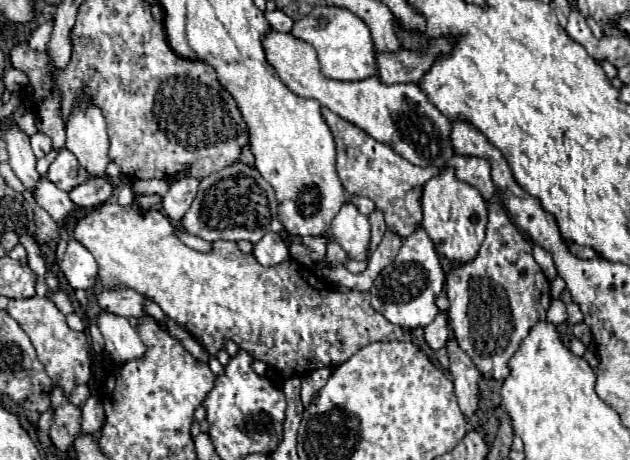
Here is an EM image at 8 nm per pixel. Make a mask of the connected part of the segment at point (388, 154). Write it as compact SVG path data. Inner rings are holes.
M322 108L322 114L336 140L336 152L338 152L336 170L346 192L352 196L370 198L376 204L376 208L384 214L386 230L394 232L402 240L414 234L422 222L422 206L420 206L422 188L430 178L440 174L440 168L436 166L422 168L410 164L406 158L396 154L390 146L376 142L370 134L366 134L352 122L340 118L338 114L330 112L328 108Z

